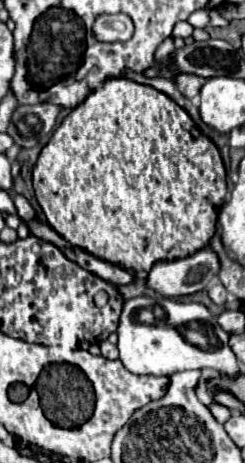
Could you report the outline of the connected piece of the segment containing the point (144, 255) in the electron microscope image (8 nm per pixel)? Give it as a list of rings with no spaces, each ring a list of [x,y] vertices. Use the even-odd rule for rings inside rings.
[[[110,78],[106,80],[102,86],[94,88],[84,102],[80,102],[64,120],[62,124],[54,130],[52,138],[48,140],[48,144],[42,148],[34,170],[32,170],[32,184],[34,184],[34,196],[46,216],[46,222],[72,246],[86,250],[88,254],[106,260],[110,264],[116,264],[120,268],[126,268],[130,272],[148,272],[154,262],[160,260],[178,260],[178,258],[186,258],[202,248],[208,246],[210,238],[216,234],[216,220],[218,220],[218,212],[224,204],[226,198],[226,170],[224,170],[224,162],[220,156],[220,150],[214,146],[214,142],[210,138],[206,138],[192,122],[192,118],[188,116],[188,112],[184,108],[180,108],[174,100],[170,100],[164,92],[148,86],[148,84],[138,84],[126,78]]]

